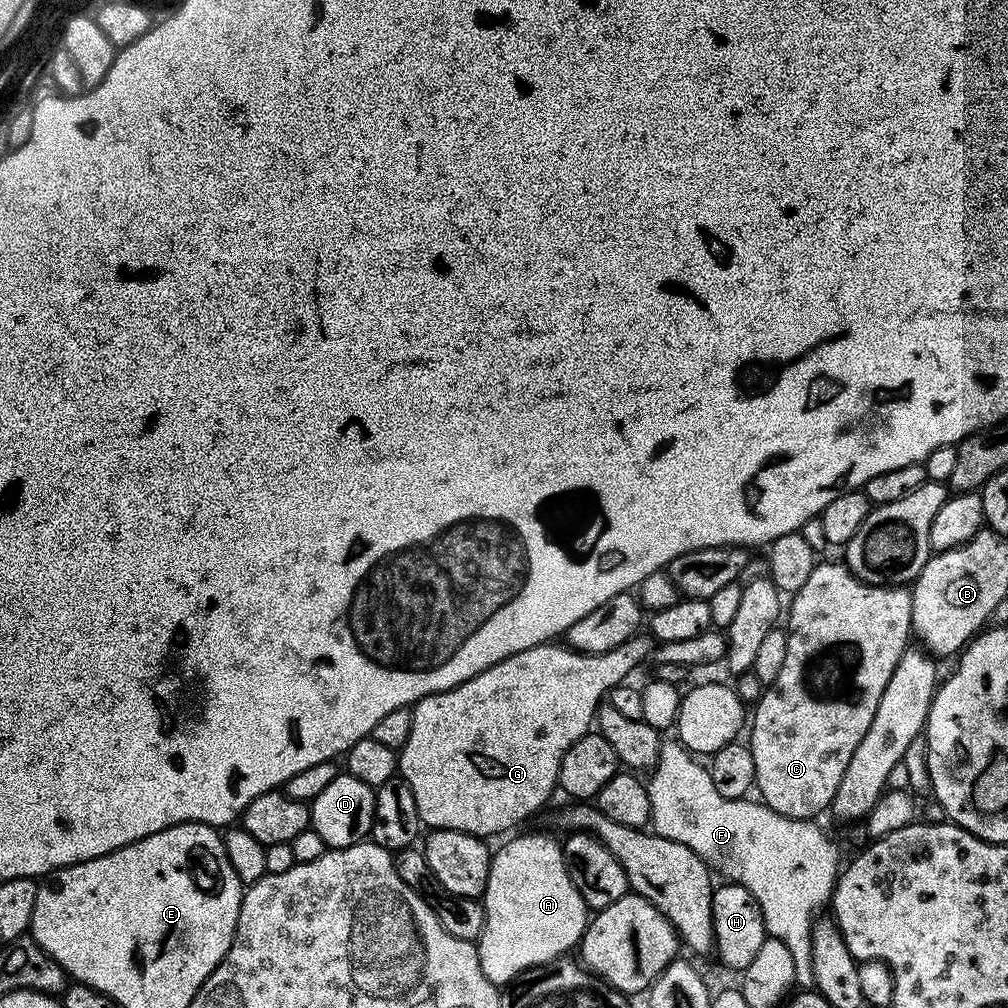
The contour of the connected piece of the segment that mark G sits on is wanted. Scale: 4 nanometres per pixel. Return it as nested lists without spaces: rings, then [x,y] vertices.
[[[638,634],[633,640],[627,640],[627,642],[622,646],[618,646],[614,650],[610,650],[609,652],[603,652],[602,654],[586,654],[585,652],[576,652],[574,649],[567,647],[560,642],[535,644],[535,646],[530,650],[522,650],[518,654],[514,654],[510,658],[506,658],[502,662],[498,662],[494,666],[490,666],[488,669],[486,669],[486,671],[479,672],[479,674],[477,674],[474,678],[470,678],[466,682],[462,682],[458,686],[454,686],[450,690],[446,690],[445,692],[432,692],[426,698],[417,700],[414,707],[412,708],[412,725],[410,726],[410,738],[406,738],[406,746],[404,748],[399,749],[398,752],[398,772],[399,775],[404,777],[404,781],[407,782],[407,784],[410,786],[411,792],[414,793],[414,802],[418,802],[418,814],[420,815],[421,825],[427,826],[429,829],[432,830],[438,828],[449,828],[450,830],[458,830],[459,832],[469,832],[471,836],[479,836],[481,838],[493,838],[492,836],[498,835],[499,832],[509,831],[508,833],[511,833],[513,830],[516,830],[511,830],[511,828],[516,828],[519,826],[520,823],[523,822],[523,820],[530,819],[531,816],[534,815],[535,812],[538,811],[539,808],[542,807],[543,804],[551,798],[552,791],[554,793],[557,791],[560,782],[560,767],[562,766],[562,758],[566,758],[566,750],[570,750],[570,746],[574,746],[574,742],[578,742],[578,738],[582,738],[583,736],[588,735],[590,729],[593,727],[596,718],[596,710],[600,707],[602,701],[605,699],[606,693],[611,689],[617,688],[618,685],[625,683],[625,681],[629,679],[628,675],[630,675],[631,672],[634,671],[635,668],[638,667],[639,664],[647,658],[647,656],[649,659],[649,657],[653,655],[653,641],[649,639],[647,635],[645,636],[646,637],[644,637],[644,634]]]

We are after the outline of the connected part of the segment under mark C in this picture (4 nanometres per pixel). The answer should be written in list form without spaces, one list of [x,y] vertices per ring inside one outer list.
[[[844,562],[839,564],[817,563],[814,574],[791,597],[792,609],[786,612],[786,631],[788,641],[786,642],[786,659],[782,666],[782,671],[778,673],[778,678],[774,678],[772,684],[763,689],[763,695],[754,704],[756,713],[751,713],[750,728],[752,724],[752,740],[750,747],[754,758],[754,770],[756,771],[755,791],[760,791],[759,799],[770,810],[782,814],[786,818],[795,820],[812,820],[819,812],[827,813],[832,807],[832,799],[835,798],[835,791],[838,784],[842,781],[842,776],[846,771],[846,766],[850,763],[850,758],[854,755],[854,750],[865,737],[870,729],[870,724],[874,719],[875,710],[878,709],[878,702],[881,701],[882,692],[886,684],[890,681],[890,676],[898,666],[899,659],[905,648],[909,647],[910,637],[912,636],[912,594],[907,587],[887,587],[883,584],[867,584],[859,580]]]

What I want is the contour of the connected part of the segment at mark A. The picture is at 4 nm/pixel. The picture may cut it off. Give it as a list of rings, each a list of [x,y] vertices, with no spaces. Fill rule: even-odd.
[[[528,832],[525,836],[513,835],[499,849],[492,853],[490,878],[486,882],[486,890],[482,897],[484,905],[484,929],[478,941],[478,951],[482,962],[482,974],[490,978],[497,986],[511,985],[519,972],[527,968],[539,969],[561,959],[565,954],[579,945],[588,926],[590,909],[584,903],[582,894],[570,882],[570,874],[566,870],[564,850],[561,841],[552,836],[543,836],[540,832]]]

